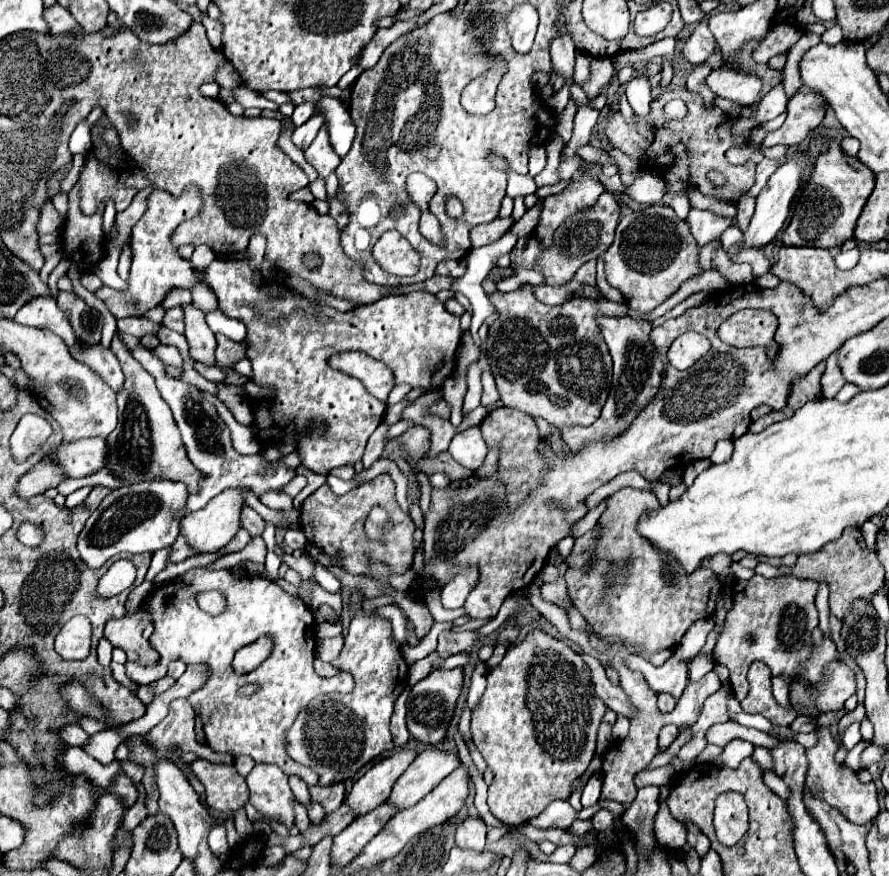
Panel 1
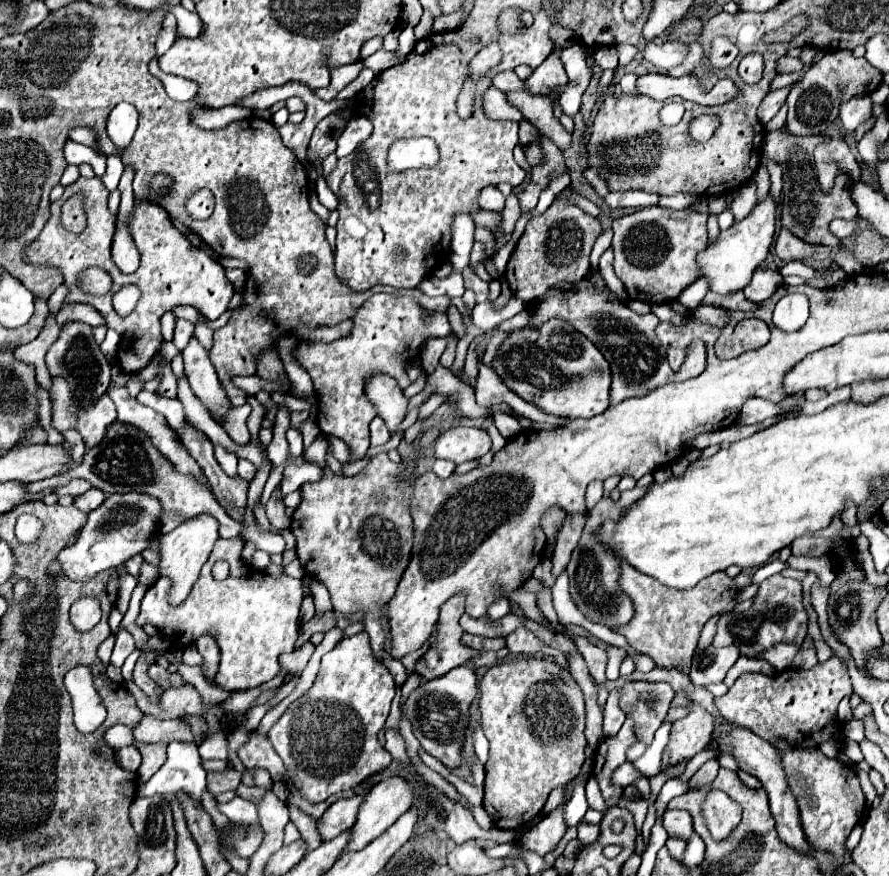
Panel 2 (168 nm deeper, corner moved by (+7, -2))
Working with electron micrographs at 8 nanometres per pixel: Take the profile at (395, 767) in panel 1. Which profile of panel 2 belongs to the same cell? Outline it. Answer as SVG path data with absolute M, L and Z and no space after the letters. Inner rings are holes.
M369 788L353 798L343 798L343 800L337 800L335 804L331 804L327 808L327 812L321 816L321 820L317 822L317 830L319 830L321 838L331 840L337 834L341 834L343 830L351 828L353 822L357 820L359 804L365 800L367 794L369 794Z

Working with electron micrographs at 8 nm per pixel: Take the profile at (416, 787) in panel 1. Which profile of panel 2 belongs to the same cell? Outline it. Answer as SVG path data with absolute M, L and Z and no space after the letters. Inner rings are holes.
M391 776L387 780L381 780L379 784L375 784L371 788L371 792L367 794L367 798L363 800L361 808L359 808L359 814L357 814L357 822L355 826L351 828L351 840L345 848L347 850L361 850L363 846L367 846L375 836L383 834L401 814L405 814L411 804L413 804L413 798L415 798L415 792L413 788L409 786L407 780L403 780L401 776Z

